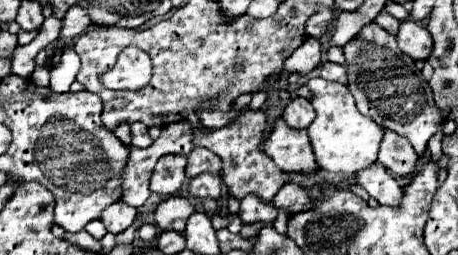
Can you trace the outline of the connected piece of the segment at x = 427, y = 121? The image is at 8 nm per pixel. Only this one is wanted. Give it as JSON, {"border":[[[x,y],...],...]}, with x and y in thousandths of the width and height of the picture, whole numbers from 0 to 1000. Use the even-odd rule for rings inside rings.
{"border":[[[817,82],[795,98],[773,153],[751,184],[760,349],[777,388],[777,420],[790,451],[803,451],[838,506],[856,506],[886,537],[913,608],[926,600],[934,545],[952,522],[952,490],[965,475],[956,420],[948,420],[934,318],[917,294],[904,231],[882,216],[865,169],[865,145]]]}

